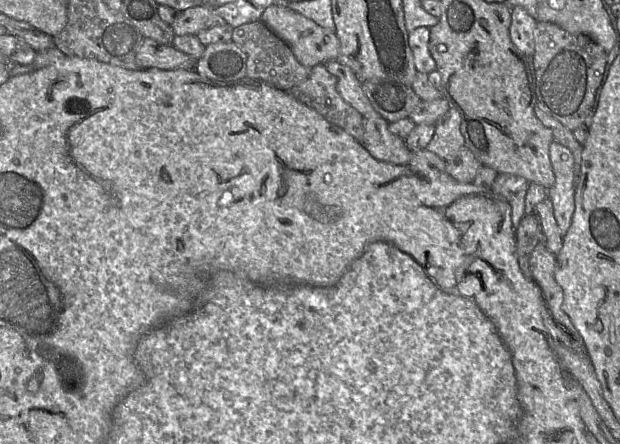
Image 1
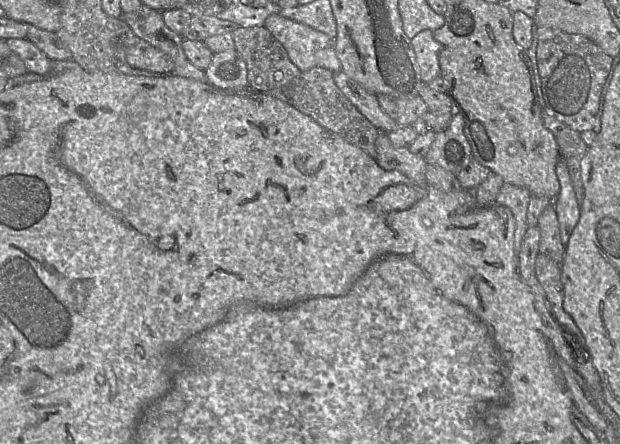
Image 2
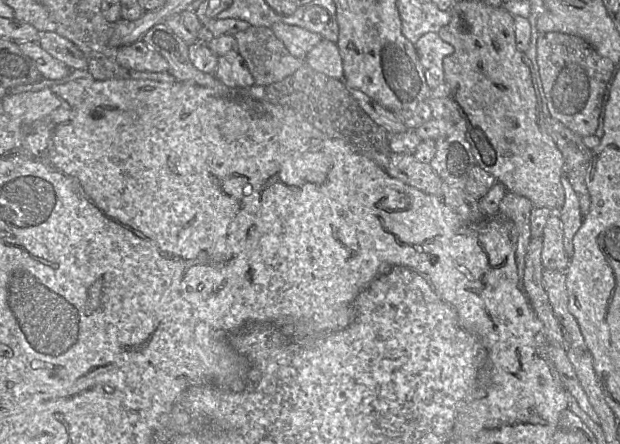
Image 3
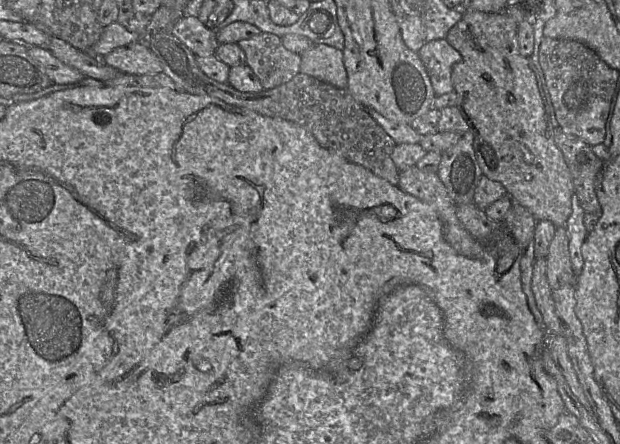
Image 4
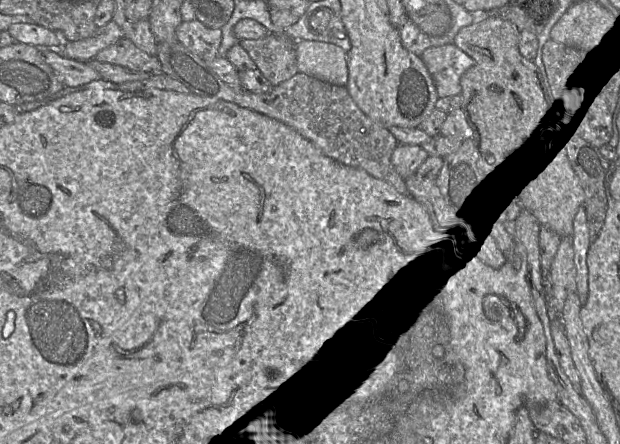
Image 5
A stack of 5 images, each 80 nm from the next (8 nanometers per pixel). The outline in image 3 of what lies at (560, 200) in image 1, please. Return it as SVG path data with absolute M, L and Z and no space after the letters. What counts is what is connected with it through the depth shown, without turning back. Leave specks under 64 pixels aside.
M566 174L561 177L565 191L565 202L557 212L563 227L563 244L566 254L571 259L574 253L573 239L582 225L582 214L578 197Z

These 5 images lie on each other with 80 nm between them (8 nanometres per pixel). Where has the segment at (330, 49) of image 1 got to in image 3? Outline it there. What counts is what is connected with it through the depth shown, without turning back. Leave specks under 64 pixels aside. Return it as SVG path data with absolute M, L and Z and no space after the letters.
M277 22L270 28L289 53L305 61L306 55L322 40L322 36L296 25Z

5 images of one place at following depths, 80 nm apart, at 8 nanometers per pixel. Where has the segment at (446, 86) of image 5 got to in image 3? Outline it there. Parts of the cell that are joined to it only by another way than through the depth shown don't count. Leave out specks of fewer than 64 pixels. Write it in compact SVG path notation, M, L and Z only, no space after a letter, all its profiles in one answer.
M434 32L421 36L414 46L424 70L426 82L433 90L445 82L443 59L453 54L454 47Z

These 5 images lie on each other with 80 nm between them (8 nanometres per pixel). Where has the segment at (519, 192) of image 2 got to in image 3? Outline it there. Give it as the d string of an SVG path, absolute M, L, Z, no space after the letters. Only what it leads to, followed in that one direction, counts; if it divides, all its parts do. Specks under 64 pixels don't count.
M507 191L505 196L500 202L499 211L498 211L503 215L506 215L509 219L511 219L517 229L516 260L517 260L518 274L519 276L521 276L521 288L525 293L526 293L524 288L525 257L527 254L529 243L532 239L530 216L531 216L533 207L534 206L532 202L528 198L515 194L510 191Z

